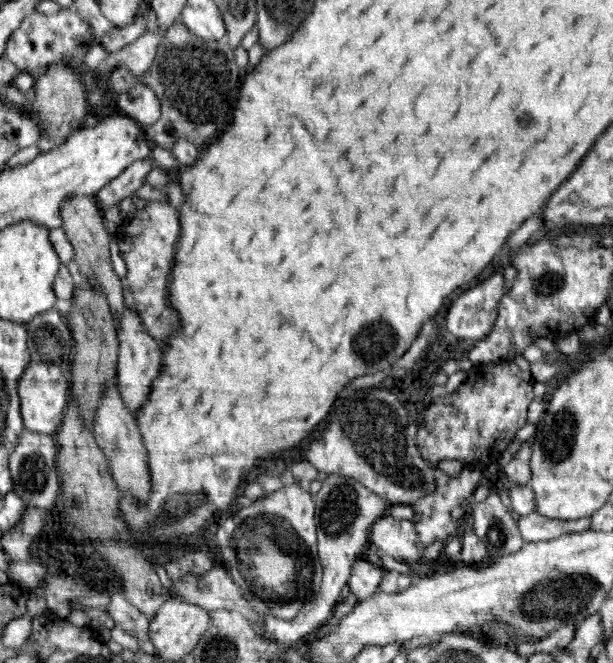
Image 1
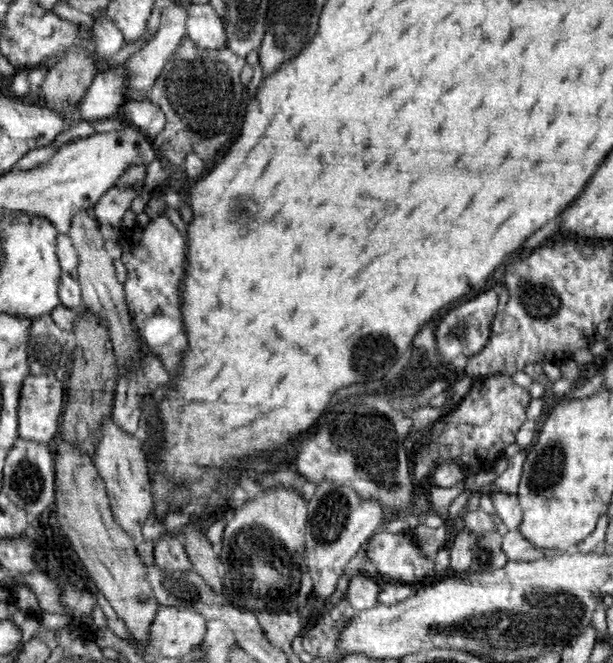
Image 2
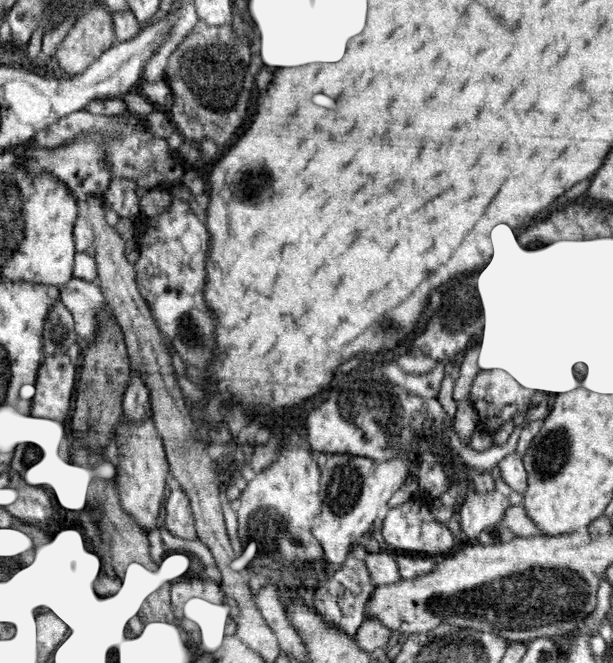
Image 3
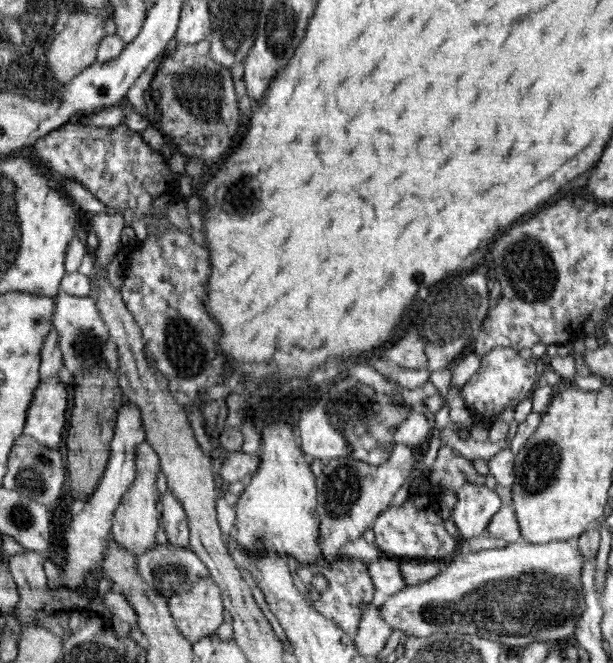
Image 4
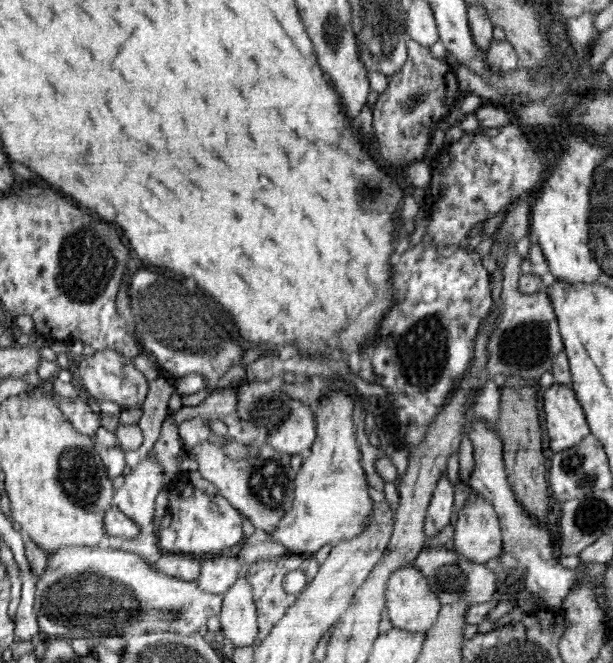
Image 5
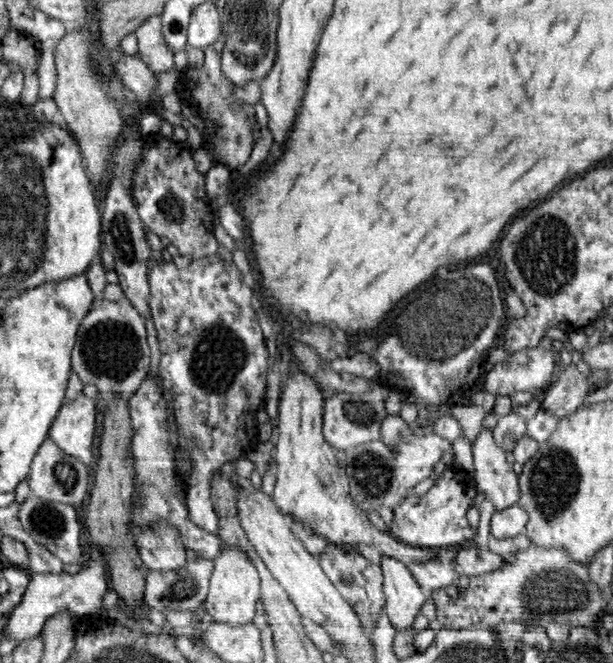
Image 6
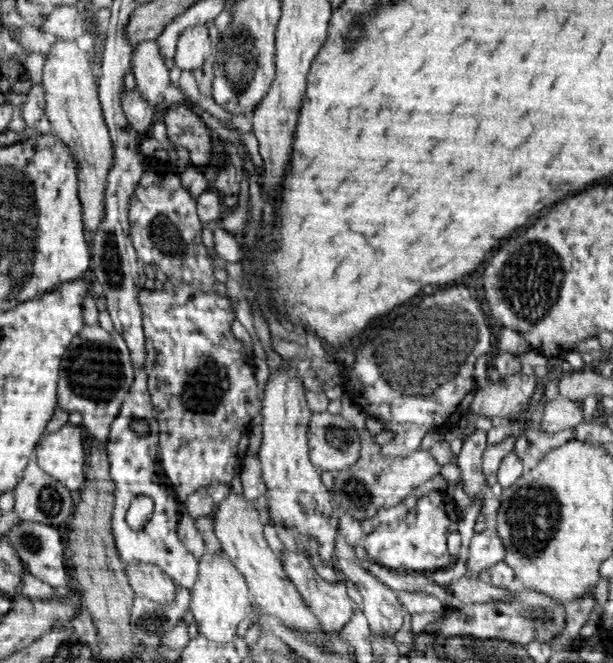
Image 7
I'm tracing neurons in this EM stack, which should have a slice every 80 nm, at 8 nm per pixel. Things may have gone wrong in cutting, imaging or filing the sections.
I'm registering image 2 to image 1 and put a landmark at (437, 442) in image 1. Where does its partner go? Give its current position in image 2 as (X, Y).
(431, 458)

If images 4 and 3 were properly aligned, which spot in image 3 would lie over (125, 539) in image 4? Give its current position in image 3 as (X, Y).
(129, 523)

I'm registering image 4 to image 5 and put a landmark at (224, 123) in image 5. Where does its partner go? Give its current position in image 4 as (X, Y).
(388, 123)

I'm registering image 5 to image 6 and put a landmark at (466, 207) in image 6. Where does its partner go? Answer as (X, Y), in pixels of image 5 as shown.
(165, 210)

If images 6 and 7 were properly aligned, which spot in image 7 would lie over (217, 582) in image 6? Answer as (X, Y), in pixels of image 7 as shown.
(200, 606)

